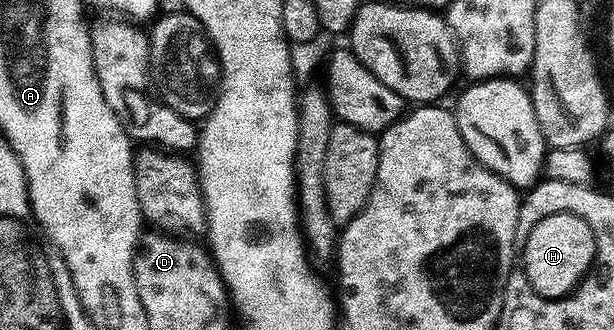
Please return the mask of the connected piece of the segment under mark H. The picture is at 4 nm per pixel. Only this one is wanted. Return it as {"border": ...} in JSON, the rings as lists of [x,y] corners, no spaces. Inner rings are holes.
{"border":[[[559,212],[532,225],[524,255],[520,258],[520,269],[536,294],[558,299],[569,295],[579,285],[595,254],[596,244],[590,225],[572,212]]]}

